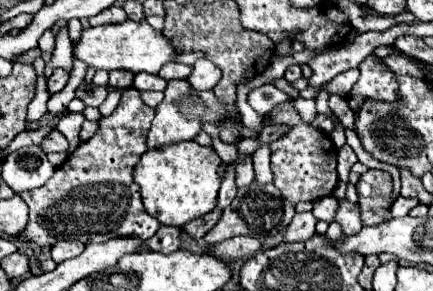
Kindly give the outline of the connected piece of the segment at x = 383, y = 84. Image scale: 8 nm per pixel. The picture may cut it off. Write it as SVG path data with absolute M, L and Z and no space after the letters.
M370 55L360 63L358 69L360 69L360 79L354 85L352 93L348 95L348 103L352 109L358 109L366 97L382 99L382 101L396 99L394 73L388 71L384 65L380 65L378 57Z

